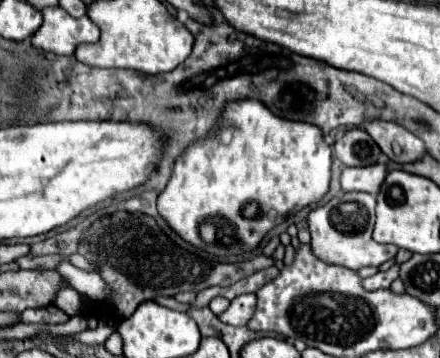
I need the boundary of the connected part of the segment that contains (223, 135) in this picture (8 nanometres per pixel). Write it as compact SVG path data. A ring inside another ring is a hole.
M233 100L231 104L227 104L227 108L223 108L211 132L203 136L203 140L191 142L175 160L173 176L167 182L165 190L159 194L157 208L159 214L183 240L215 256L237 256L245 250L255 248L261 238L273 226L283 222L293 208L295 212L299 212L301 208L319 202L329 190L329 180L331 148L319 128L315 128L313 124L279 120L279 116L275 116L259 100ZM249 202L257 204L257 214L253 218L243 216L243 208ZM205 222L213 222L217 228L217 242L213 244L205 244L199 236L199 226Z

